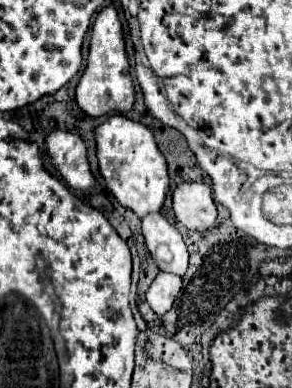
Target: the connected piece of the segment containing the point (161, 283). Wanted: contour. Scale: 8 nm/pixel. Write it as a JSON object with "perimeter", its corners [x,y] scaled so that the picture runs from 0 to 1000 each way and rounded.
{"perimeter":[[[545,701],[545,711],[524,722],[524,732],[503,747],[503,784],[538,814],[558,814],[586,799],[606,758],[620,747],[620,716],[599,706]]]}

